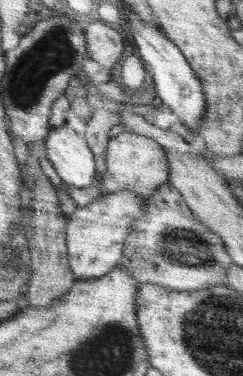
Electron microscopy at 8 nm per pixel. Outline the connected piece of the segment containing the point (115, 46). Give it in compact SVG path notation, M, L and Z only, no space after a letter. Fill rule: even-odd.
M98 20L90 23L84 33L90 58L104 67L104 71L111 70L125 48L123 35Z

